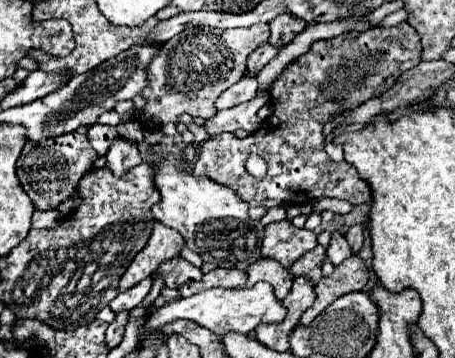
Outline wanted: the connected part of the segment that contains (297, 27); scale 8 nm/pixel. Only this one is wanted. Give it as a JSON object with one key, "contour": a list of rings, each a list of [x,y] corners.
{"contour":[[[278,16],[270,22],[270,44],[276,48],[282,48],[294,40],[296,34],[300,34],[306,28],[303,20],[294,20],[294,16]]]}

